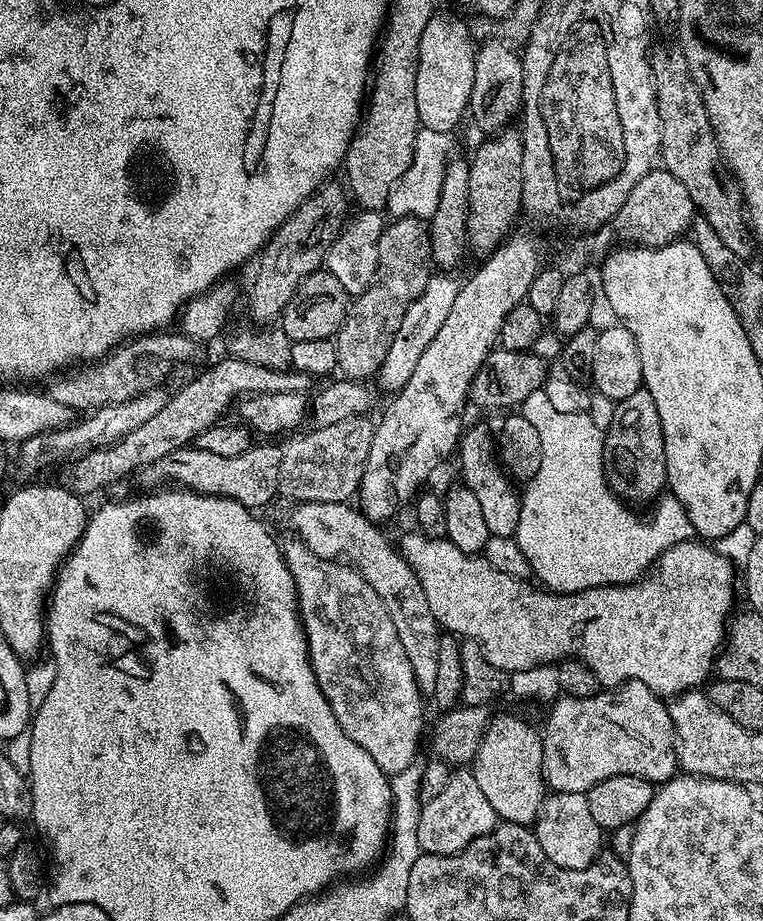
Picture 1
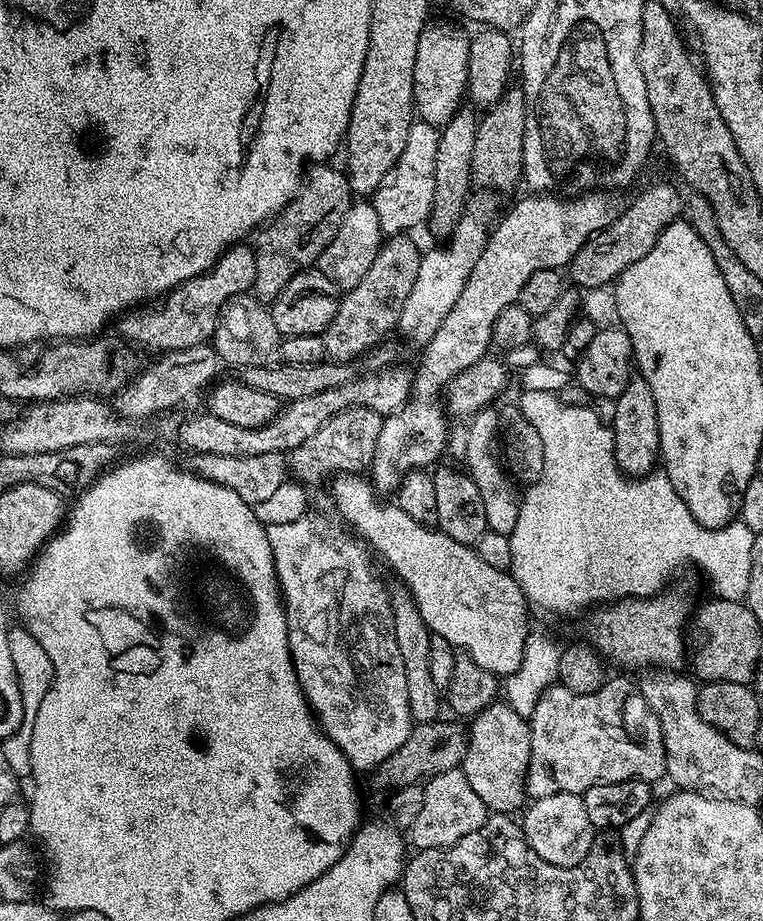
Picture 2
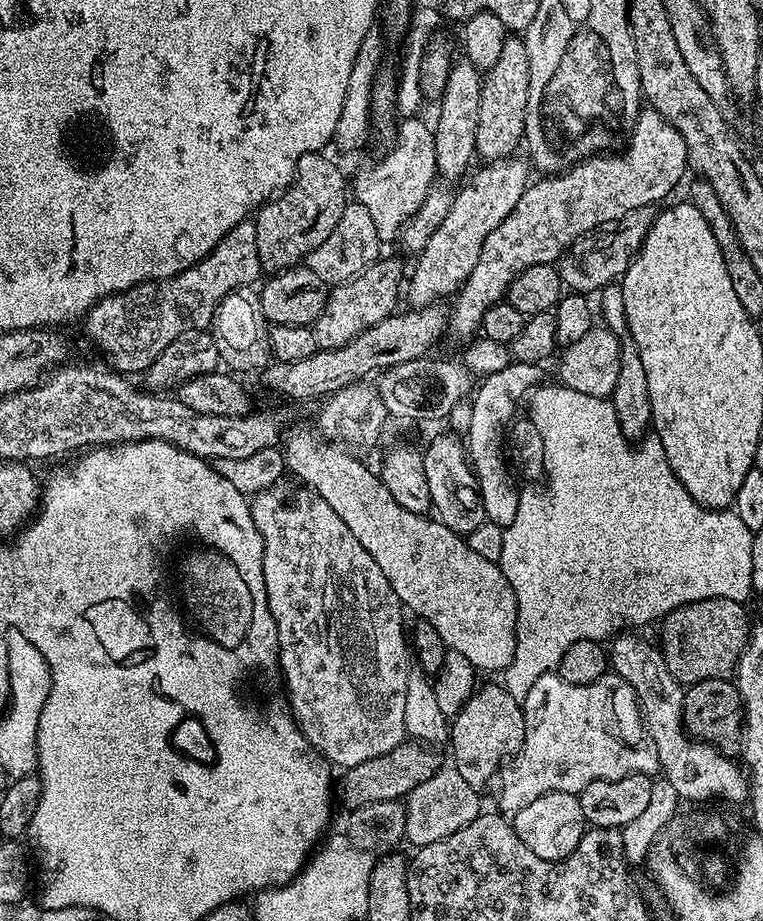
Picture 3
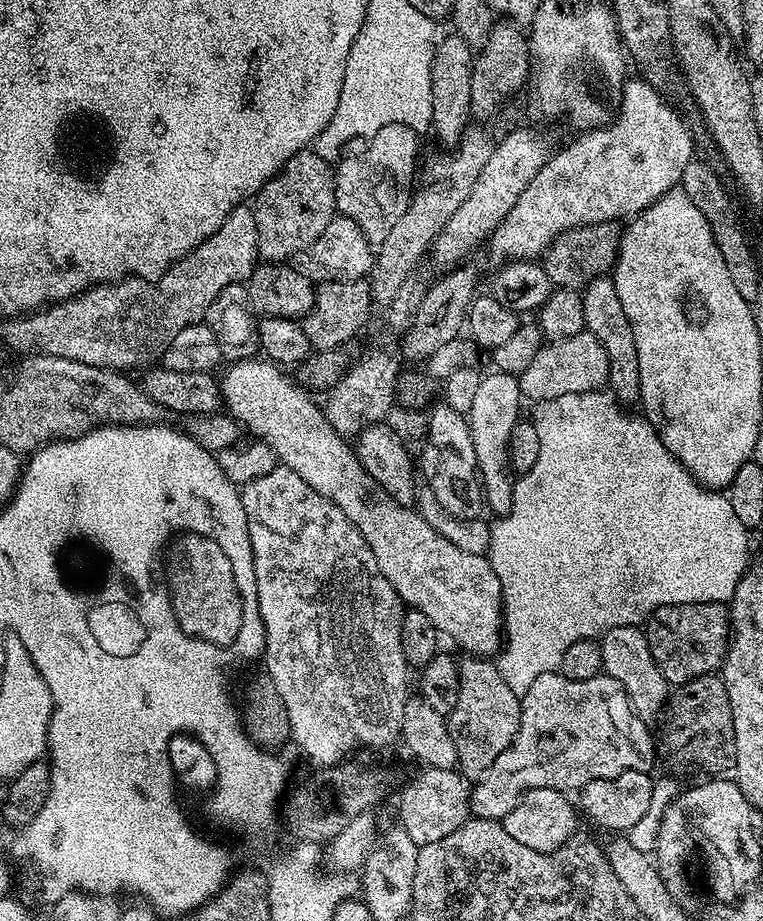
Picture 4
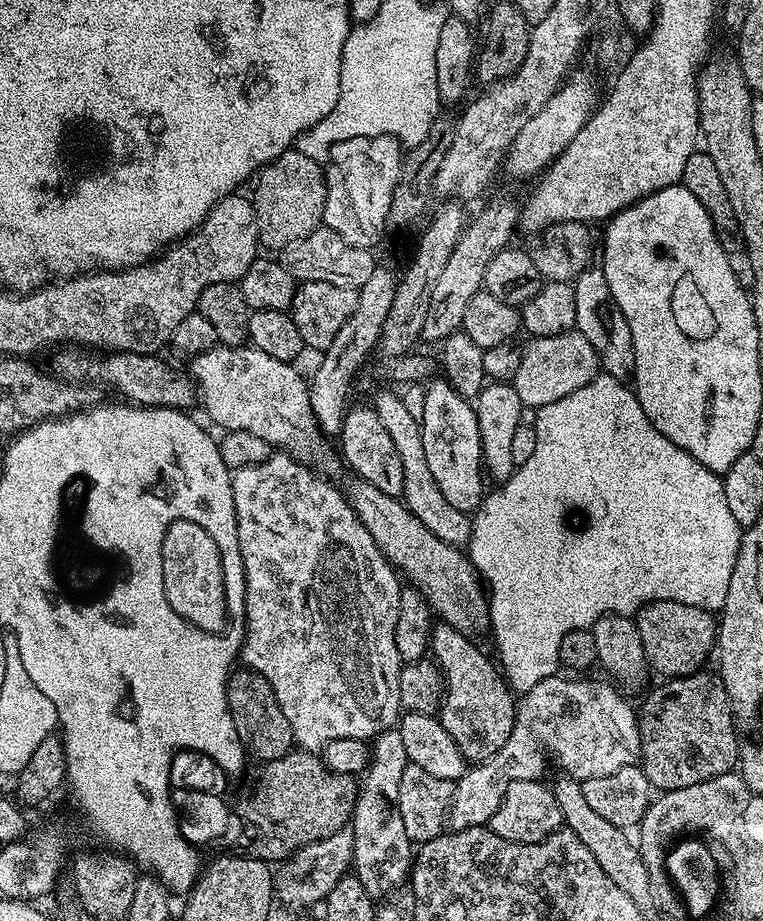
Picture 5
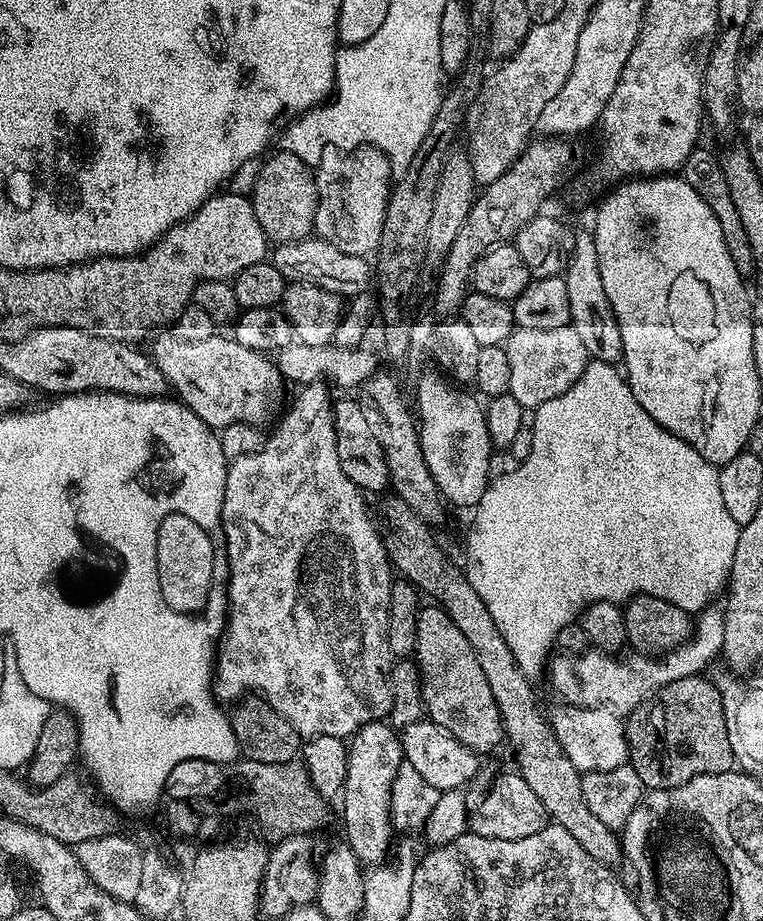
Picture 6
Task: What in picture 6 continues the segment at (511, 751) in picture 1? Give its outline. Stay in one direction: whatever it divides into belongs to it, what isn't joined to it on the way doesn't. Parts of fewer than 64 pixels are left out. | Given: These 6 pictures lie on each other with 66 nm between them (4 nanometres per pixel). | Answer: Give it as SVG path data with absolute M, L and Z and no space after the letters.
M439 606L421 607L418 614L418 638L414 663L420 669L420 694L422 708L427 719L438 726L450 730L462 746L472 752L485 754L499 746L505 739L504 723L494 702L494 690L478 666L478 658L466 642L466 634L454 626L454 622Z

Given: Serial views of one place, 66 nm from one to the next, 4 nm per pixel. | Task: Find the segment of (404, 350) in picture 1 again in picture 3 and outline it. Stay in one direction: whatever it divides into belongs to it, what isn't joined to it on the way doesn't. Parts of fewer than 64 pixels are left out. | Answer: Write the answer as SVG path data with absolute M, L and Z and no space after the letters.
M511 156L481 165L482 168L460 192L458 190L453 195L452 206L446 218L430 236L426 246L417 253L417 262L409 282L407 279L406 300L408 296L411 307L424 308L447 299L444 297L448 295L455 295L470 276L487 235L514 210L530 182L529 163L523 157L518 157Z

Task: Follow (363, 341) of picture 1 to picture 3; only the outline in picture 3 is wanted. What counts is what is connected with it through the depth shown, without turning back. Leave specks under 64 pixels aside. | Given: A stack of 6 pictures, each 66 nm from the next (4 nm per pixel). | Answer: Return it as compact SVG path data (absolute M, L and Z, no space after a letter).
M377 259L361 276L356 276L345 284L337 284L329 291L322 314L318 314L315 324L311 325L317 349L346 346L346 342L397 311L396 299L399 296L401 299L402 296L400 264L396 260L384 259Z

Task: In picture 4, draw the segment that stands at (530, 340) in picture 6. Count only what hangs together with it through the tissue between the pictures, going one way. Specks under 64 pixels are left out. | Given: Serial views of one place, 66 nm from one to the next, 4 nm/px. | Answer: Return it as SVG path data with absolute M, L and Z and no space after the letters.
M582 331L574 334L574 338L566 338L565 340L553 340L545 343L540 353L534 358L534 362L530 362L530 366L526 366L526 370L520 373L519 377L520 390L525 397L528 396L532 402L541 400L549 400L550 398L558 398L562 394L582 394L583 392L595 392L603 389L608 382L608 355L604 349L604 344L598 342L598 338L594 338L594 334Z

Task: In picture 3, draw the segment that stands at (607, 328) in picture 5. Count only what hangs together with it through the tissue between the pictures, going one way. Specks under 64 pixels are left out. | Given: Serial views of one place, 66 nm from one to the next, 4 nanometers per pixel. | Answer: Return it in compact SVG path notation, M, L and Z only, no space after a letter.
M613 282L600 289L598 293L598 316L603 327L609 328L614 335L620 337L620 357L618 358L618 382L610 397L614 406L614 414L618 414L618 426L622 434L636 442L652 427L652 411L650 410L650 390L646 390L646 370L642 370L642 354L638 354L638 346L634 338L628 335L626 322L626 302L624 289L619 283Z

